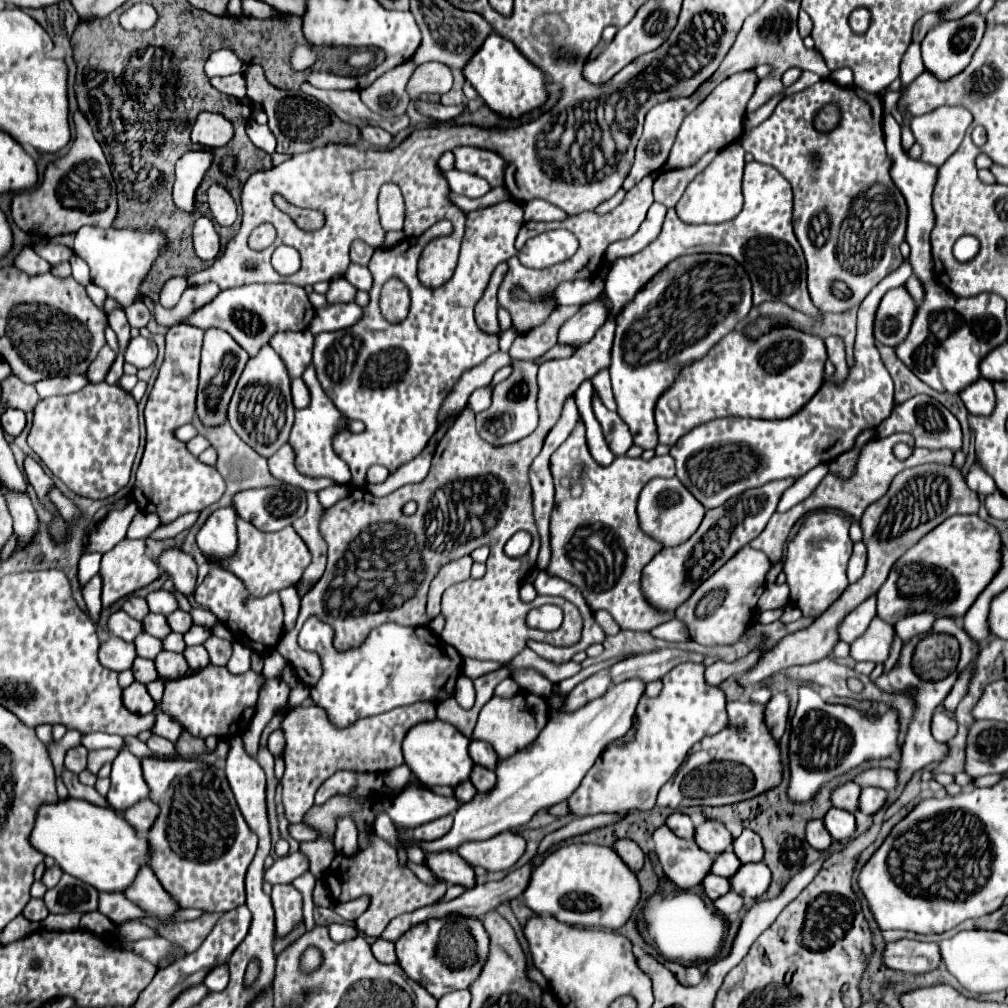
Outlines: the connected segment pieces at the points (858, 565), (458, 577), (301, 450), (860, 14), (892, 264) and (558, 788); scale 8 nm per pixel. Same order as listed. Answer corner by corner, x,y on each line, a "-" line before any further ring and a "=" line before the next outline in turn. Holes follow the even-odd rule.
857,542
855,548
853,548
853,556
849,560
849,568
847,568
847,576
849,576
849,582
855,582
863,576
863,570
865,570
865,560
867,560
867,552
865,552
865,544
863,542
=
469,556
453,560
439,570
439,574
433,578
431,588
429,588
429,600
427,600
427,618
429,620
433,620
441,612
439,604
441,604
441,594
445,592
445,588
455,582
467,580
469,572
471,572
471,558
=
313,364
307,366
307,370
303,372
301,378
305,380
305,384
311,392
311,404
309,404
309,408
295,412
295,424
293,424
291,438
289,438
289,444
297,450
297,470
309,478
331,478
337,484
349,484
349,480
351,480
349,466
335,454
333,438
341,430
351,430
353,434
363,432
363,422
359,422
359,420
349,422
349,420
345,420
345,416
341,412
337,412
335,404
325,396
325,390
321,388
=
857,8
849,16
851,29
858,34
866,32
871,21
871,13
866,8
=
829,78
819,80
817,84
799,94
783,98
765,122
747,132
747,136
743,138
743,148
745,152
751,152
757,162
777,168
793,188
795,194
793,228
807,260
809,294
819,310
835,314
849,312
851,308
859,306
865,300
865,296
871,292
873,286
877,286
887,274
891,274
903,264
905,258
899,252
899,244
905,238
907,206
901,192
895,188
889,176
891,162
887,160
885,154
883,104
879,94
861,92
855,86
841,88
-
829,104
839,106
841,118
833,130
821,132
815,128
813,120
-
813,152
817,152
819,164
811,162
-
867,256
877,258
871,270
867,270
=
639,678
621,682
617,686
611,686
601,700
593,700
593,704
587,704
579,708
579,712
573,714
557,714
547,722
541,736
523,748
523,752
517,752
511,756
511,760
499,760
497,774
497,786
491,792
479,792
471,804
461,804
455,812
455,824
453,828
437,840
431,842
417,842
407,840
403,842
399,838
397,828
391,824
391,818
379,816
375,822
375,834
383,838
387,844
391,844
395,850
403,848
409,850
411,846
419,846
423,852
447,852
459,848
463,842
471,840
485,840
499,832
517,828
527,824
537,810
551,808
553,804
565,800
575,792
575,788
581,784
583,776
591,770
603,748
615,740
625,736
625,732
631,728
631,716
635,714
637,702
643,696
645,682

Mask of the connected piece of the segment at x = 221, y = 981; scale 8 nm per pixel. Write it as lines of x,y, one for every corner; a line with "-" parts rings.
221,964
217,968
213,968
209,972
209,976
205,978
205,986
211,990
211,992
221,992
225,990
229,984
229,966
227,964

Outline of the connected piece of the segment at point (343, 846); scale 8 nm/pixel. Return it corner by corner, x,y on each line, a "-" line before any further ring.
339,820
337,852
343,856
353,856
357,852
357,832
353,820

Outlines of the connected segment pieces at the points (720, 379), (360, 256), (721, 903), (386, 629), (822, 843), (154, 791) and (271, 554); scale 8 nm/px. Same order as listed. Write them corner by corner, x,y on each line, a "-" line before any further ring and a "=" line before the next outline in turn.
779,326
771,328
771,332
761,334
759,338
749,338
747,332
735,330
727,334
703,360
693,362
687,366
679,380
675,380
673,388
669,388
655,406
655,422
659,432
659,444
673,446
681,436
691,432
695,426
705,424
715,418
727,416
749,416
759,420
783,420
797,414
821,388
825,380
825,360
827,348
825,340
803,332
793,326
=
361,240
351,244
351,262
361,262
363,266
367,266
367,262
371,260
371,254
373,254
373,248
363,244
=
729,892
727,896
721,896
719,900
715,900
715,906
717,906
717,910
721,912
721,914
725,914
725,916
729,916
729,914
739,914
741,912
741,908
743,908
743,898
739,896
739,894
735,894
735,892
=
309,616
307,624
303,624
299,632
299,646
305,650
315,650
323,662
323,676
317,686
311,688
311,698
317,706
325,708
333,724
339,728
353,724
359,718
383,714
397,706
407,706
419,700
443,702
453,696
455,680
461,674
463,660
449,644
443,644
439,636
435,636
429,628
423,628
423,638
419,636
419,628
403,628
399,624
383,624
371,632
371,636
363,642
363,646
353,648
351,652
337,652
333,648
333,629
317,616
=
813,820
811,824
807,824
807,842
817,848
819,852
825,852
831,848
833,840
825,828
825,824
821,820
=
149,756
149,758
143,758
141,760
143,764
143,776
151,788
151,800
155,804
159,804
161,808
161,814
159,814
159,820
155,822
155,828
151,828
147,840
151,840
151,860
149,860
149,866
155,870
159,882
163,884
163,888
167,888
167,892
171,892
171,896
175,894
175,900
179,900
179,906
181,908
201,908
205,912
227,912
227,910
233,910
237,906
243,906
245,904
245,872
247,872
247,866
249,862
253,860
255,856
255,850
257,850
257,836
247,828
239,808
237,808
237,802
233,798
233,792
231,792
231,786
225,778
223,772
219,772
217,768
211,768
209,764
205,762
197,762
197,760
169,760
169,758
157,758
157,756
=
237,520
239,530
239,552
225,562
225,568
231,570
237,578
243,580
245,588
253,596
267,596
269,592
279,592
287,586
295,586
303,576
303,570
311,564
311,552
299,534
287,526
277,532
263,532
251,522

